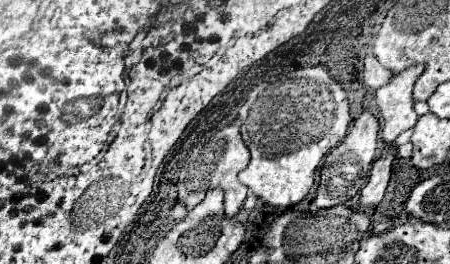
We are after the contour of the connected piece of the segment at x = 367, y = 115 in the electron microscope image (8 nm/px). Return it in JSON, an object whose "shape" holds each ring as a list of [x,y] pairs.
{"shape":[[[363,112],[353,122],[345,140],[327,154],[325,164],[321,168],[321,182],[319,182],[317,196],[315,196],[315,204],[319,208],[331,208],[331,206],[337,206],[337,204],[351,200],[363,188],[363,184],[367,184],[371,166],[373,166],[373,160],[375,160],[377,132],[379,132],[377,118],[371,112]]]}

